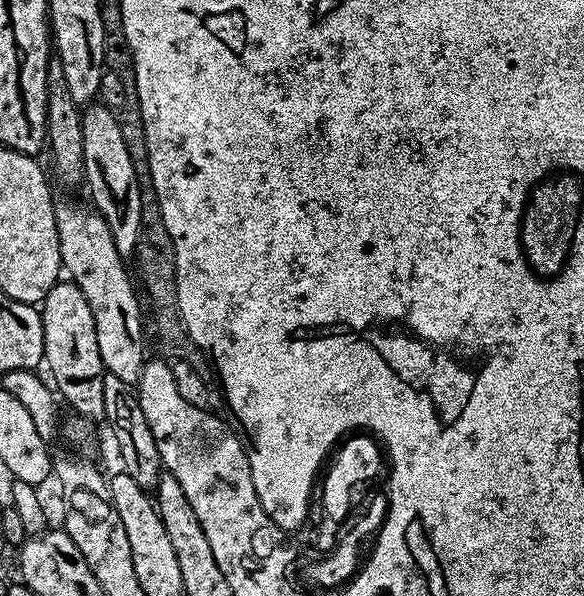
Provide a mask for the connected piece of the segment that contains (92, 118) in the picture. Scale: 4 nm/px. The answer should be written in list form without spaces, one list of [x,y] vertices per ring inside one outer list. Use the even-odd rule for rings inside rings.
[[[90,104],[84,107],[83,160],[85,161],[84,185],[89,186],[93,197],[92,205],[101,219],[111,228],[111,240],[123,256],[132,256],[139,240],[141,223],[141,201],[135,168],[131,156],[127,156],[127,144],[123,144],[123,132],[118,115],[104,104]]]

